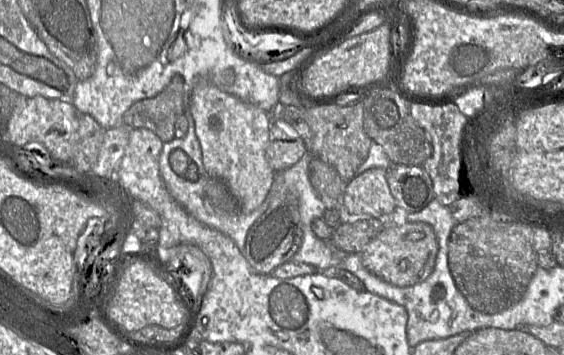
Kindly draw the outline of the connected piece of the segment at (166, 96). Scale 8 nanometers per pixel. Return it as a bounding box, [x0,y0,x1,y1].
[123,75,184,143]

